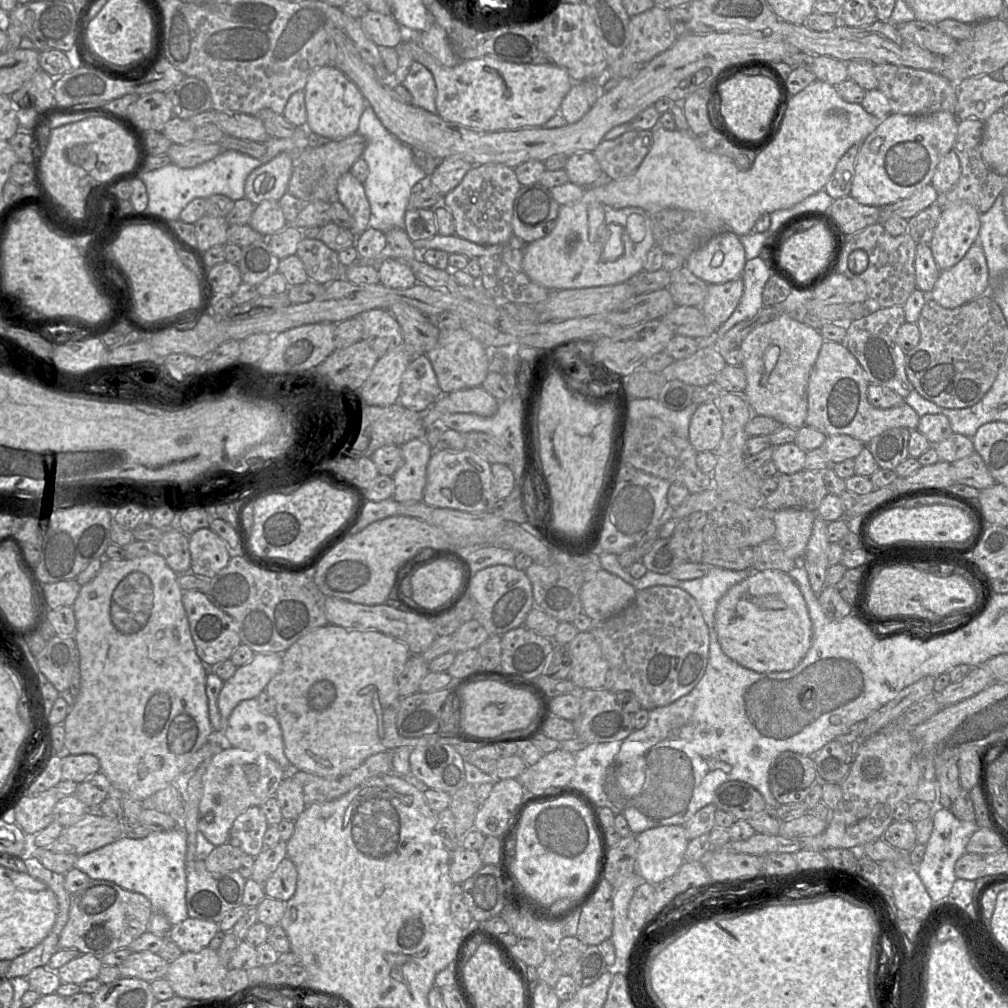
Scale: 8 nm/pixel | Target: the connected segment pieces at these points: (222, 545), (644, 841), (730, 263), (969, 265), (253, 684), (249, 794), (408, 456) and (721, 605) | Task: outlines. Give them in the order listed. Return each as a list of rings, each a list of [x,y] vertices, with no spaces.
[[[201,528],[189,536],[190,571],[198,577],[213,578],[231,559],[227,543],[210,528]]]
[[[662,826],[636,836],[637,873],[641,880],[658,885],[671,878],[685,861],[689,840],[683,826]]]
[[[727,230],[694,251],[685,260],[685,266],[710,285],[741,278],[746,261],[741,238]]]
[[[977,240],[955,266],[940,272],[932,291],[925,294],[942,307],[955,309],[990,290],[986,257]]]
[[[255,653],[253,659],[236,669],[218,696],[218,707],[224,722],[227,722],[234,708],[242,701],[257,698],[265,691],[270,680],[280,671],[282,654]]]
[[[241,747],[223,748],[210,759],[204,774],[203,791],[199,803],[198,829],[205,841],[214,847],[228,843],[235,819],[253,806],[261,806],[272,797],[287,773],[265,753]]]
[[[413,439],[401,446],[401,451],[403,465],[392,476],[395,484],[393,499],[399,503],[421,502],[433,449],[425,439]]]
[[[782,571],[751,572],[748,578],[730,588],[717,605],[715,629],[724,654],[757,673],[793,670],[803,660],[812,643],[812,622],[805,600],[794,580]]]

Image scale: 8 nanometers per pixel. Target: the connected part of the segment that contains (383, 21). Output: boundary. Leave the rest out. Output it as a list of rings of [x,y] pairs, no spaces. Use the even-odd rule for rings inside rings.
[[[368,10],[360,21],[366,35],[378,47],[397,48],[401,44],[400,26],[392,15]]]

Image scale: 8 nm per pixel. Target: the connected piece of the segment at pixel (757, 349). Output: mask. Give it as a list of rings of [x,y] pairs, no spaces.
[[[781,316],[752,330],[742,341],[742,368],[746,375],[744,397],[753,414],[776,419],[782,426],[799,429],[806,425],[807,389],[811,370],[824,340],[820,332],[788,316]]]

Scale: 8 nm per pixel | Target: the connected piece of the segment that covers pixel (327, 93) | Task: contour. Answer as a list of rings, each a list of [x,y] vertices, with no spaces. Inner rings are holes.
[[[331,64],[314,69],[309,74],[303,91],[308,132],[331,141],[342,140],[357,132],[367,103],[357,86],[340,69]]]

